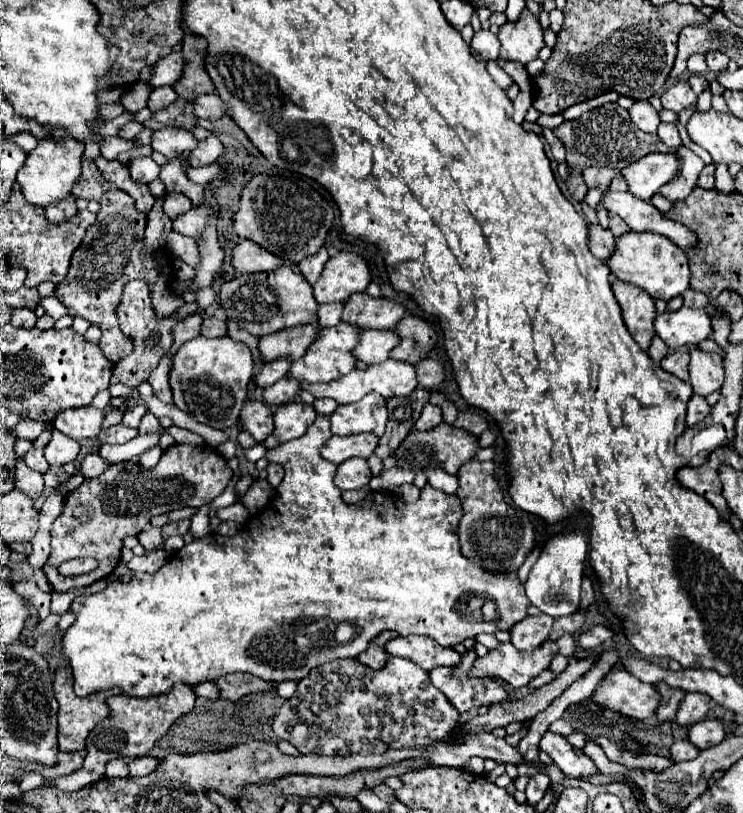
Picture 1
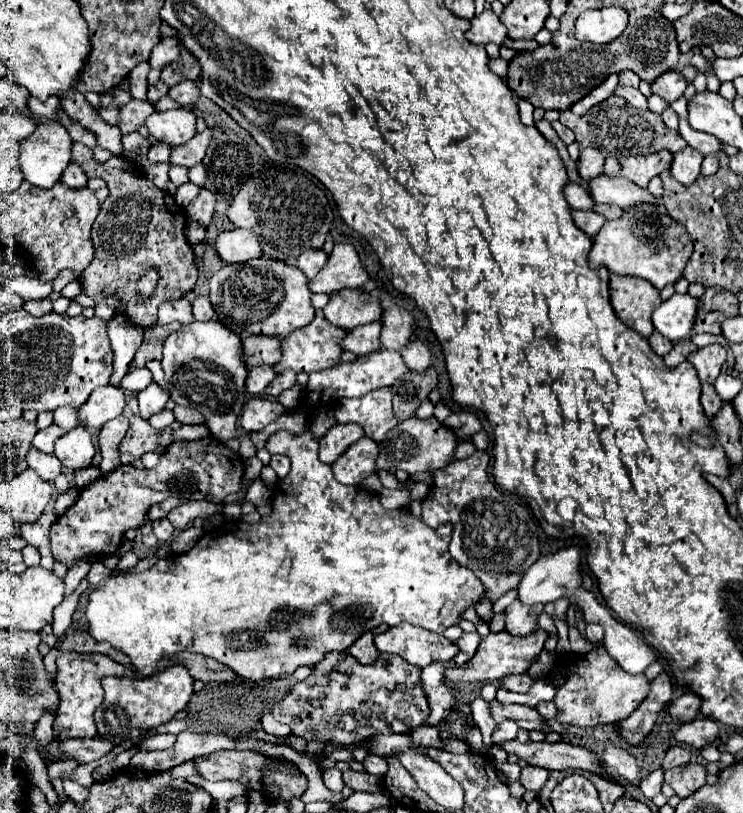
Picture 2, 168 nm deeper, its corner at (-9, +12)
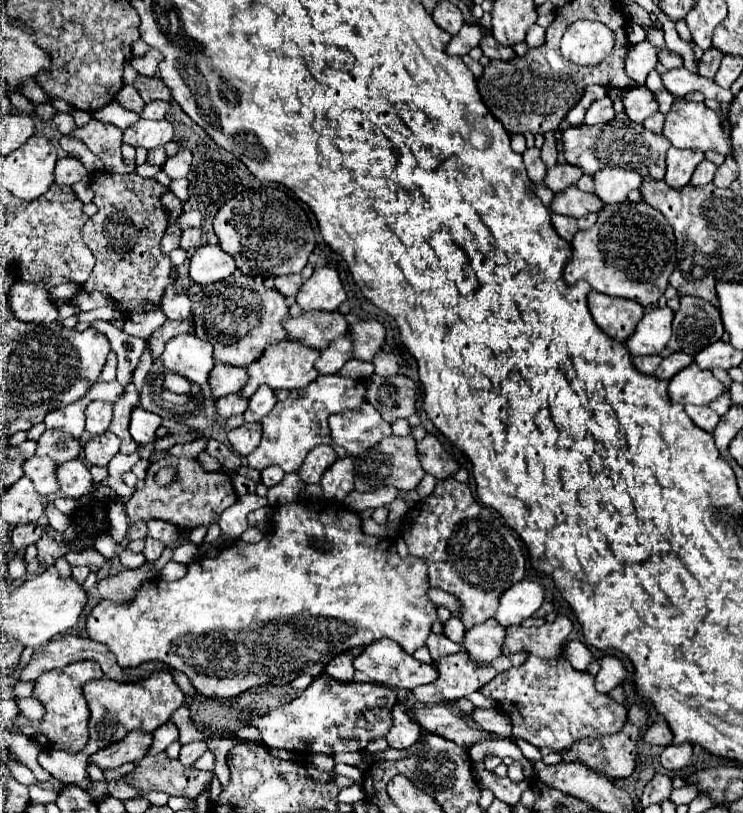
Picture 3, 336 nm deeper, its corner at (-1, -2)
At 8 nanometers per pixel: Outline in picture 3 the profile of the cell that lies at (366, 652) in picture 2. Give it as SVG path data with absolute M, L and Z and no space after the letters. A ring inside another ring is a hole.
M343 652L339 654L337 658L331 660L329 666L325 666L325 674L329 674L331 678L337 678L341 682L351 682L353 680L353 674L355 674L355 668L353 668L353 660L355 656L351 652Z

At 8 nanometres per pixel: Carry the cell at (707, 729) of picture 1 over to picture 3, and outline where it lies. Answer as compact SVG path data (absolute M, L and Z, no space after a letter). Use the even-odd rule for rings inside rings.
M683 742L683 744L669 744L659 756L661 766L667 770L681 770L687 768L693 760L693 744Z

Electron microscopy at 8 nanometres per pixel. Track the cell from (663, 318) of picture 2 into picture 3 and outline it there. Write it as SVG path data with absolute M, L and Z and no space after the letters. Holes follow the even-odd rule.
M669 306L645 314L637 324L633 336L627 340L627 350L631 352L631 356L659 354L671 338L673 316L675 312Z

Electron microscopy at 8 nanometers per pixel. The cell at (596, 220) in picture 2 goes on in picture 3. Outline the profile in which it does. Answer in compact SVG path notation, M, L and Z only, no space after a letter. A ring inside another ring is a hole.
M551 214L551 222L557 230L557 234L561 238L565 238L567 242L573 240L573 236L579 232L579 226L577 226L577 220L575 218L569 218L569 216L561 216L561 214Z

